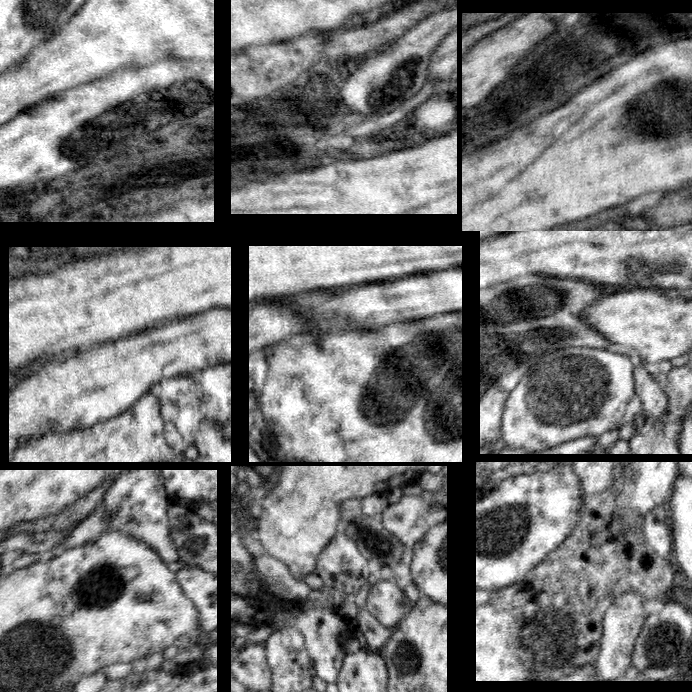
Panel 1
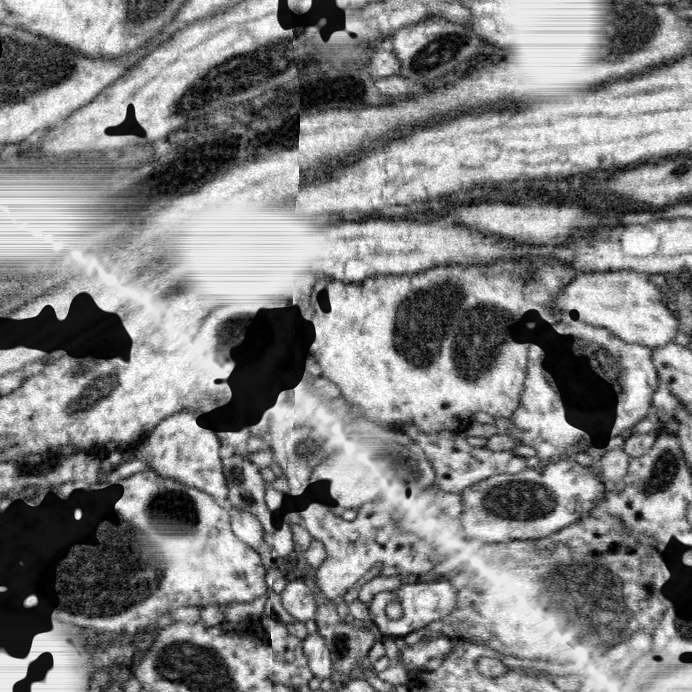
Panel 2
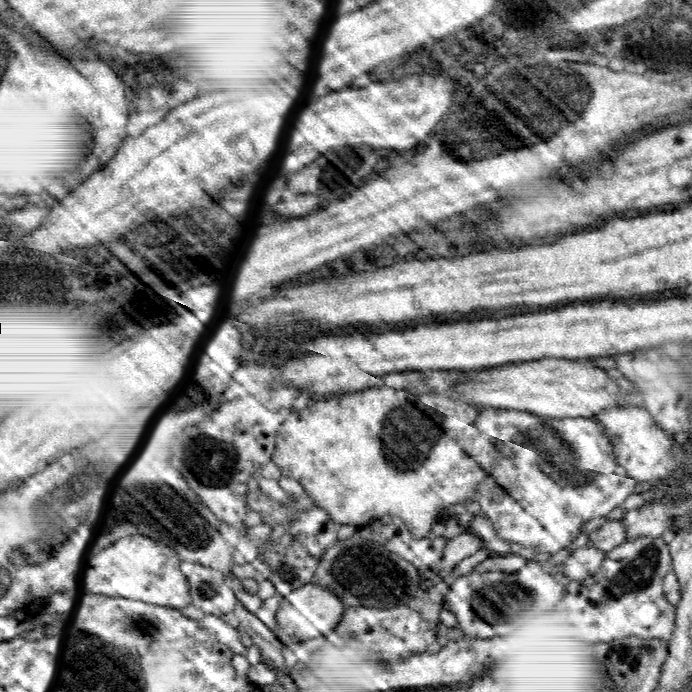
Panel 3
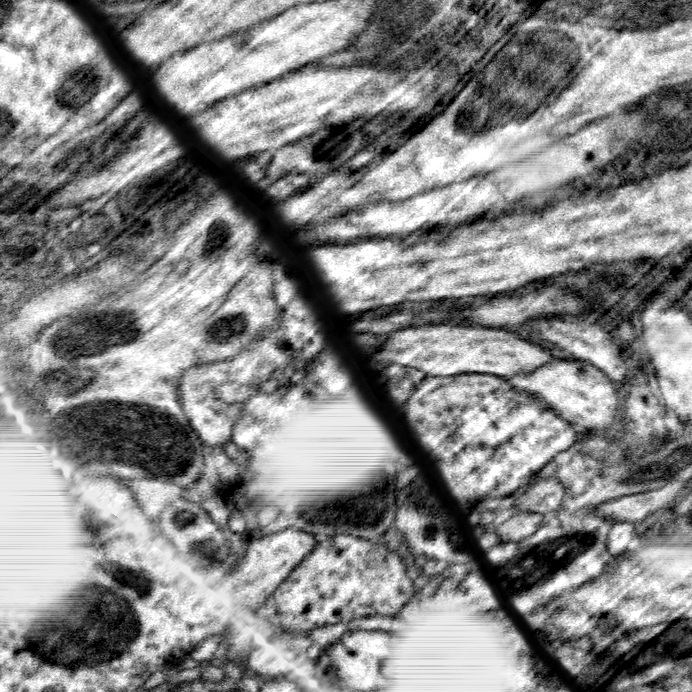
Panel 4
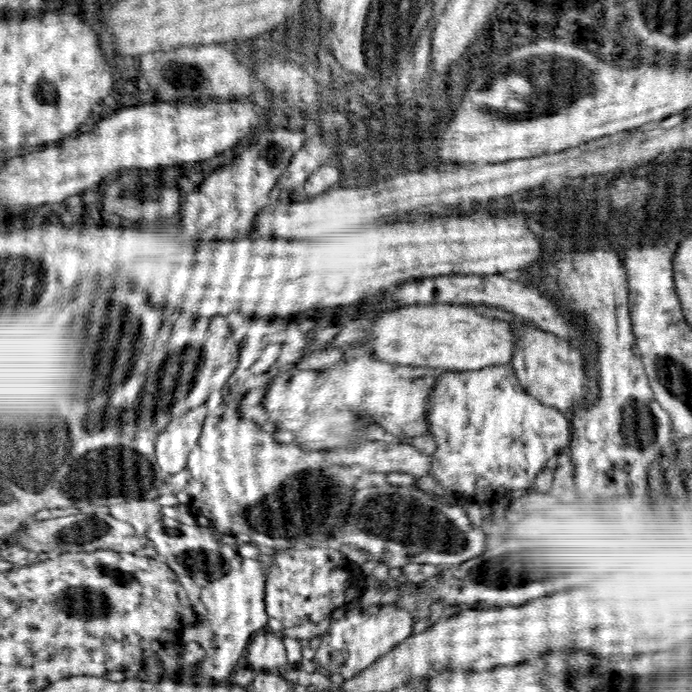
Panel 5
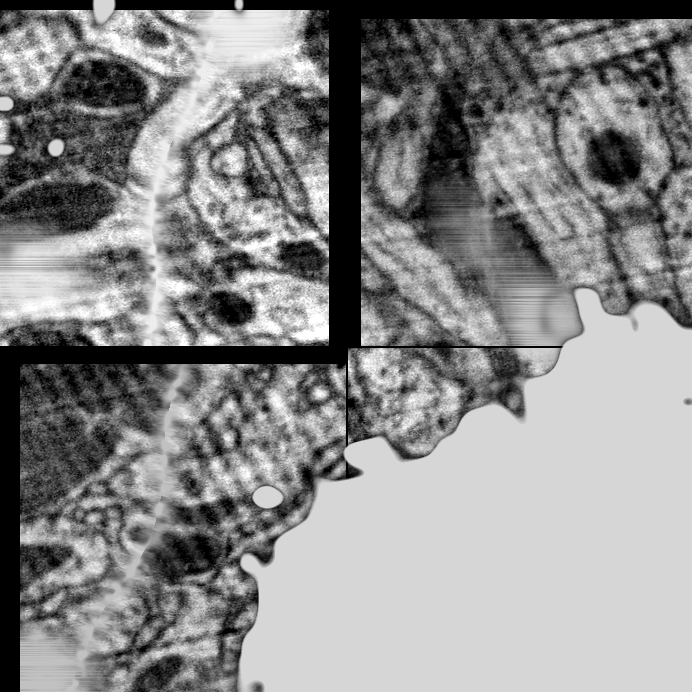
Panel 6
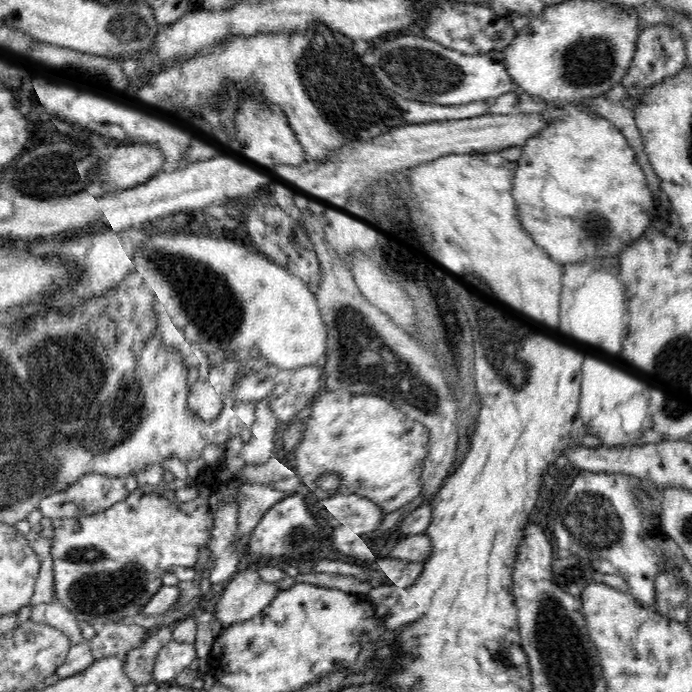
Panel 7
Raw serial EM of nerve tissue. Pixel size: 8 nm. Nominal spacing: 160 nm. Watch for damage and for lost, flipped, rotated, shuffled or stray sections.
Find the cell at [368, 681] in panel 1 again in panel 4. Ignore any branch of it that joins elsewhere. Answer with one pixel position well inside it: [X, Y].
[355, 662]

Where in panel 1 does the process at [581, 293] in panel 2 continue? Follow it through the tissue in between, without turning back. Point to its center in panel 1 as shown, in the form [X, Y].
[657, 328]

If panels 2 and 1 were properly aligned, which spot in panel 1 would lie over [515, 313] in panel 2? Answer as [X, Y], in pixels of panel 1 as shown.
[508, 341]

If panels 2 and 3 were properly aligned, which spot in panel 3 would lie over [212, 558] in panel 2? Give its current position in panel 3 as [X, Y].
[185, 663]

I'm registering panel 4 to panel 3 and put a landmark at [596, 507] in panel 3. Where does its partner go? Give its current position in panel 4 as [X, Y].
[548, 456]

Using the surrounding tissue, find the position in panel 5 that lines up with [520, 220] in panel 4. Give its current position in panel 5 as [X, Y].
[536, 206]

